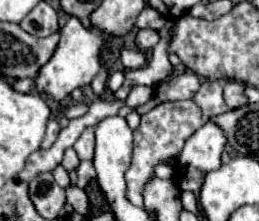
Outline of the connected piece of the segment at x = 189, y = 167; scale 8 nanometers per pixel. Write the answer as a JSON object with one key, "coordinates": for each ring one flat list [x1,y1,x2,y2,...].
{"coordinates":[[205,123,187,141,177,159,173,181,181,191,193,191,199,195,203,179,209,171,221,167,221,153,227,139,215,123]]}

